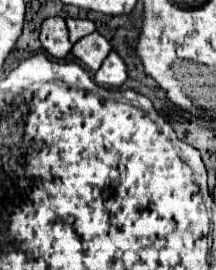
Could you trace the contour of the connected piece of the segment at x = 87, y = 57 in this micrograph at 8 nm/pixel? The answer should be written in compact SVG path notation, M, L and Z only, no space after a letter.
M94 31L88 37L80 39L80 43L74 43L74 47L72 47L72 53L82 63L86 63L94 73L100 69L102 61L108 57L110 51L112 51L110 41L106 37L102 37L98 31Z

